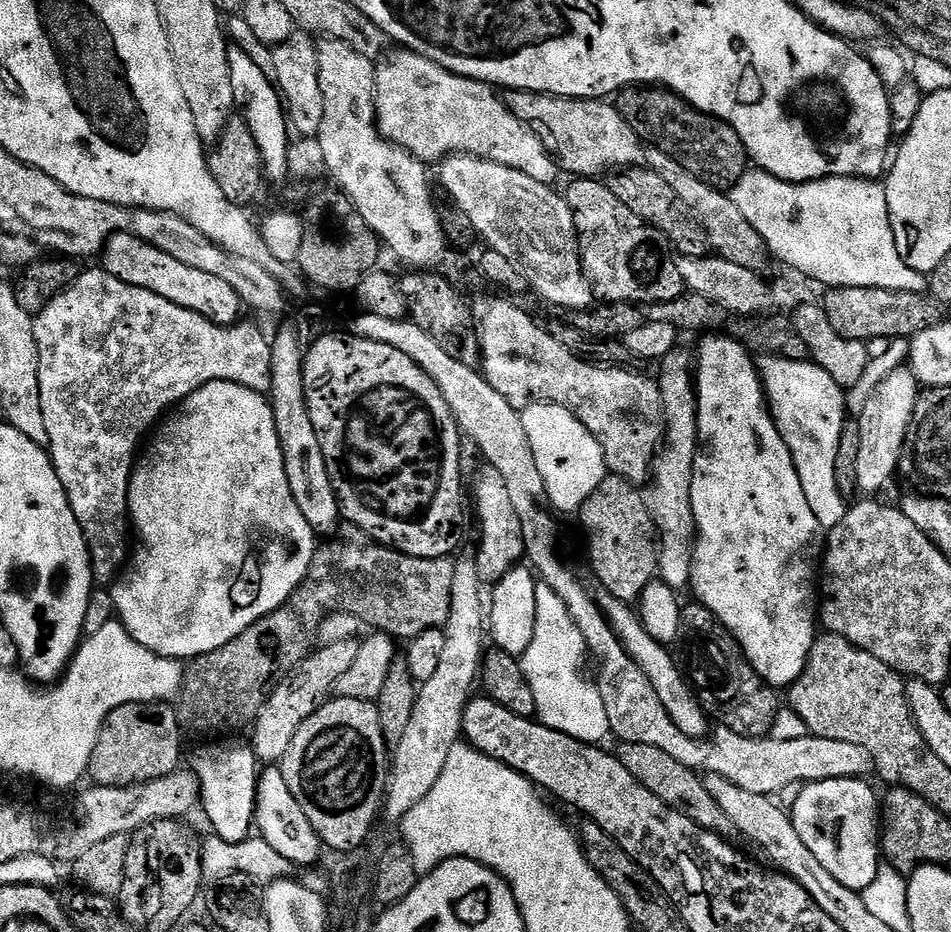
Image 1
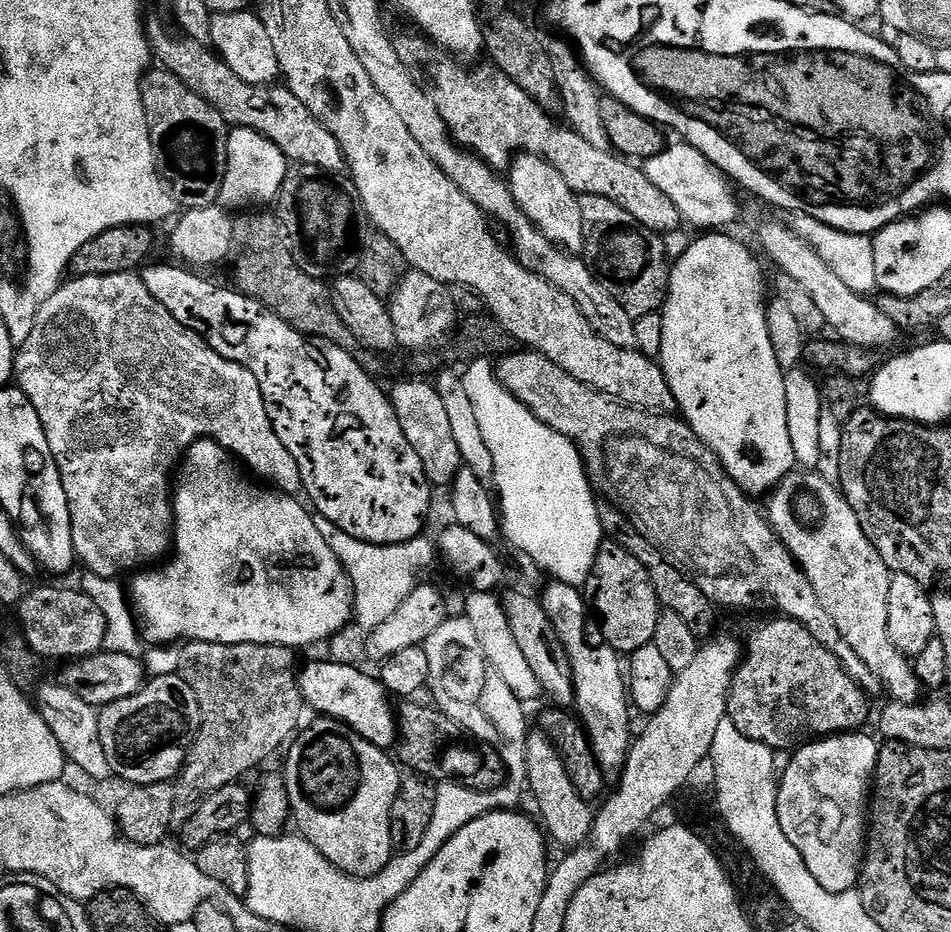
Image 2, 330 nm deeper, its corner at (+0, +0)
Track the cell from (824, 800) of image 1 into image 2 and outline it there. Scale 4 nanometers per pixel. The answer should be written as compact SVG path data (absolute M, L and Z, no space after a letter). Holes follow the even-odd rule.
M863 731L845 732L839 736L825 736L819 740L813 740L797 749L795 749L792 761L788 765L783 765L782 775L778 780L776 789L776 805L778 806L778 822L782 826L782 834L794 842L794 850L802 854L802 862L806 862L806 870L818 878L818 886L827 892L851 892L857 887L860 878L860 865L864 862L864 850L866 847L866 821L870 816L870 789L874 784L876 774L876 759L880 753L878 740L875 735L863 736Z

